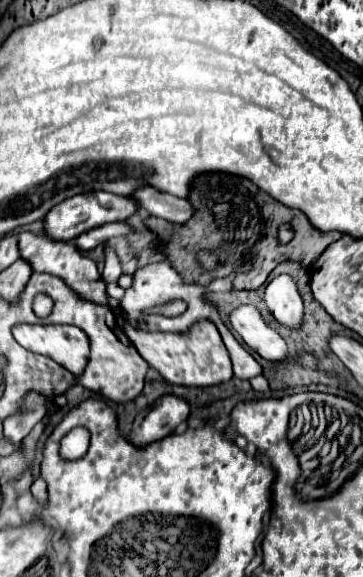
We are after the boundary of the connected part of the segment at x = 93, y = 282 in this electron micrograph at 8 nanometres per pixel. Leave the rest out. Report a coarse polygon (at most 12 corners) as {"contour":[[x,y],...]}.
{"contour":[[21,232],[33,270],[66,281],[81,300],[109,306],[107,282],[75,244]]}

